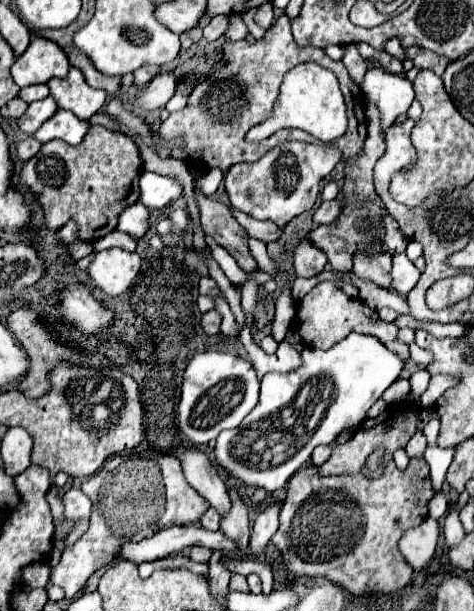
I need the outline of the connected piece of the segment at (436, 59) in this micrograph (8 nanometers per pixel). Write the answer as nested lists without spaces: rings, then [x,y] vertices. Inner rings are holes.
[[[408,48],[406,56],[414,62],[414,66],[418,70],[432,70],[438,76],[450,64],[450,60],[446,56],[438,56],[436,52],[430,52],[430,50],[424,50],[424,48]]]

